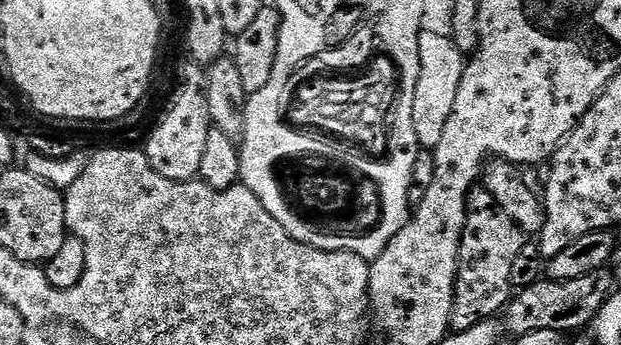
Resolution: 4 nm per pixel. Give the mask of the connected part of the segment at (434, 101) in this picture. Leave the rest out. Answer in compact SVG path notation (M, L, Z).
M423 30L418 44L420 73L416 77L416 94L412 97L412 131L416 132L422 149L432 149L440 145L440 137L448 126L448 117L452 117L456 92L460 90L460 81L464 77L468 59L450 37L440 37L439 34Z

